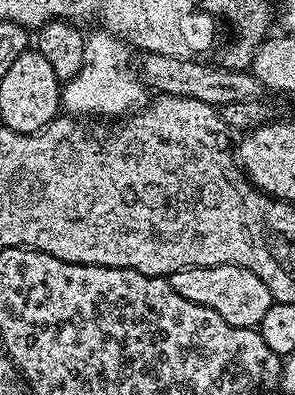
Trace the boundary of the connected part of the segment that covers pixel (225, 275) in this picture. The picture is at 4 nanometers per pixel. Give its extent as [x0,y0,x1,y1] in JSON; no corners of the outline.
[167,266,274,327]

